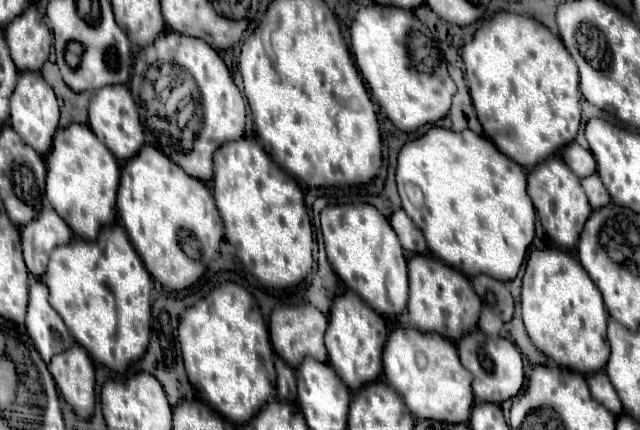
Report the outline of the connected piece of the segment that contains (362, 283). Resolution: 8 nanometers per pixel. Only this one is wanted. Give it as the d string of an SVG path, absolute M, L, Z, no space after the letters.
M370 204L326 206L320 214L326 256L336 276L380 316L400 316L408 304L408 266L388 220Z

